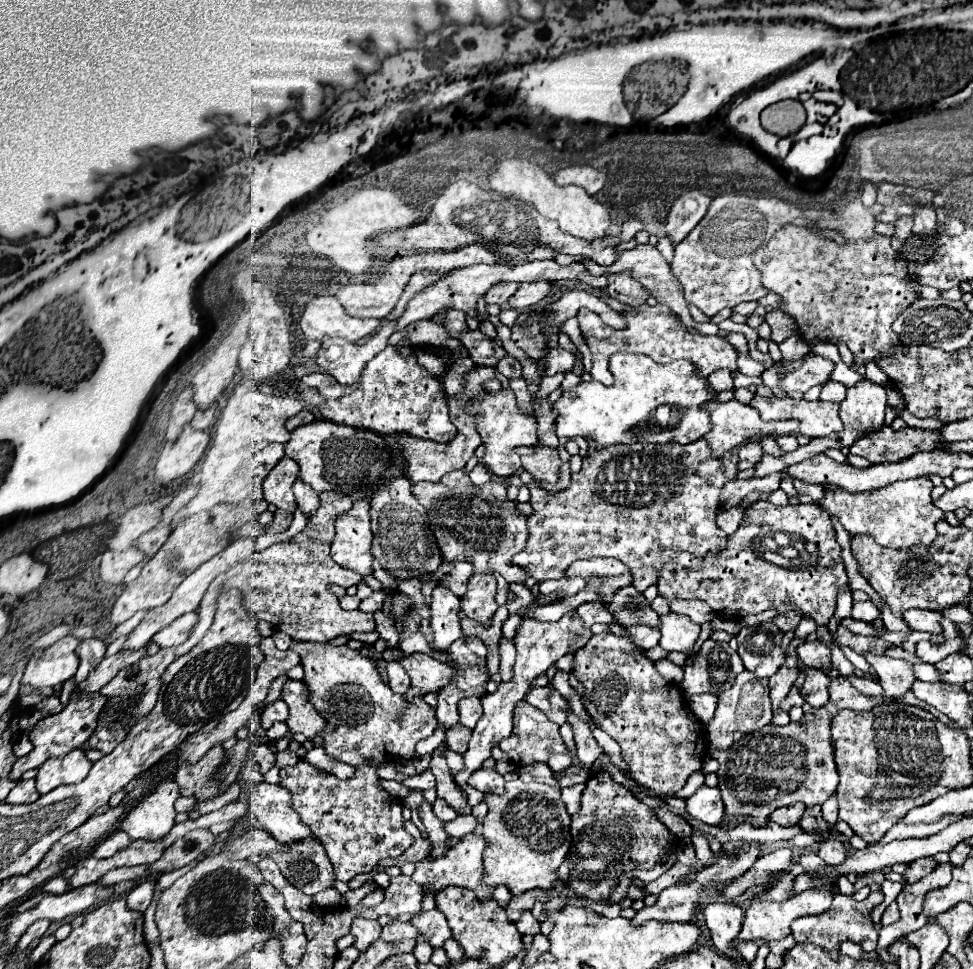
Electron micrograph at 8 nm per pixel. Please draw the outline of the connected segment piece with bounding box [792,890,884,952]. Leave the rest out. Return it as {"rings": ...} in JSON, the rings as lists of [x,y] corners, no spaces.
{"rings":[[[872,890],[868,894],[868,898],[862,902],[856,902],[850,896],[836,892],[834,902],[826,912],[816,914],[816,916],[802,916],[802,918],[794,920],[792,922],[792,936],[796,938],[796,942],[812,942],[812,944],[826,948],[828,952],[838,952],[838,942],[842,942],[842,940],[858,942],[866,952],[872,952],[878,942],[878,930],[874,928],[870,912],[882,900],[884,900],[884,894],[880,890]]]}

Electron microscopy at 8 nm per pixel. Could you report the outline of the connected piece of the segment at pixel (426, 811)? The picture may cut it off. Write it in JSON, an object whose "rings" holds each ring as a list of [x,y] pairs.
{"rings":[[[422,802],[422,806],[420,806],[420,818],[422,818],[424,826],[426,826],[428,840],[430,840],[430,844],[432,844],[432,850],[430,850],[428,858],[430,858],[430,860],[440,858],[440,856],[450,848],[450,846],[448,846],[450,836],[448,836],[446,830],[444,830],[444,822],[436,818],[436,814],[432,812],[432,806],[430,806],[428,802]]]}

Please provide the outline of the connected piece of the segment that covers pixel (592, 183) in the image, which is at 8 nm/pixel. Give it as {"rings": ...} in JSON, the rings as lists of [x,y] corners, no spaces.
{"rings":[[[568,166],[554,174],[554,182],[560,186],[576,184],[582,186],[588,194],[596,194],[604,186],[606,174],[592,166]]]}

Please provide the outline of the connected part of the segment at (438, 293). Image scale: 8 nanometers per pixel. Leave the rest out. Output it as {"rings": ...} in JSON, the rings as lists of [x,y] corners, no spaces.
{"rings":[[[532,260],[532,262],[526,262],[522,266],[512,266],[512,264],[474,264],[474,266],[466,266],[466,268],[460,268],[452,274],[448,274],[446,278],[442,278],[440,282],[428,286],[424,292],[416,294],[408,306],[406,306],[406,312],[398,318],[398,330],[402,330],[404,326],[416,322],[416,320],[428,320],[428,316],[436,314],[438,310],[442,308],[458,308],[458,310],[464,310],[468,316],[476,318],[476,302],[494,286],[494,284],[500,284],[500,282],[538,282],[538,280],[582,280],[586,284],[590,284],[592,288],[606,288],[608,286],[608,280],[606,276],[592,276],[584,264],[580,262],[572,262],[568,266],[560,266],[556,260]]]}

